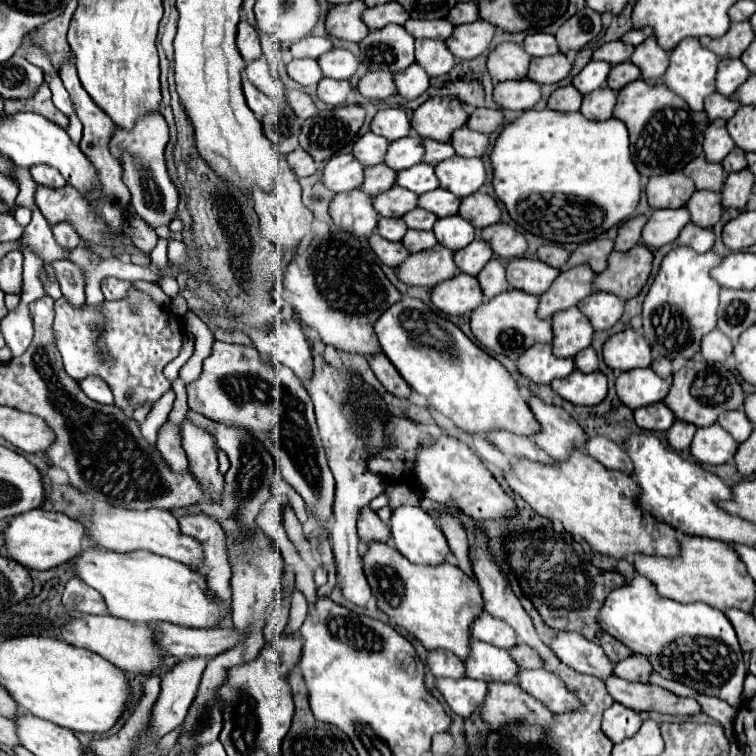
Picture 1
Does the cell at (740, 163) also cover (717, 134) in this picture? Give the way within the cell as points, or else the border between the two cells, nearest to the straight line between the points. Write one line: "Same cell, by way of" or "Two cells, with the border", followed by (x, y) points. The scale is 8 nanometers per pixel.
Two cells, with the border (720, 163), (735, 147)

